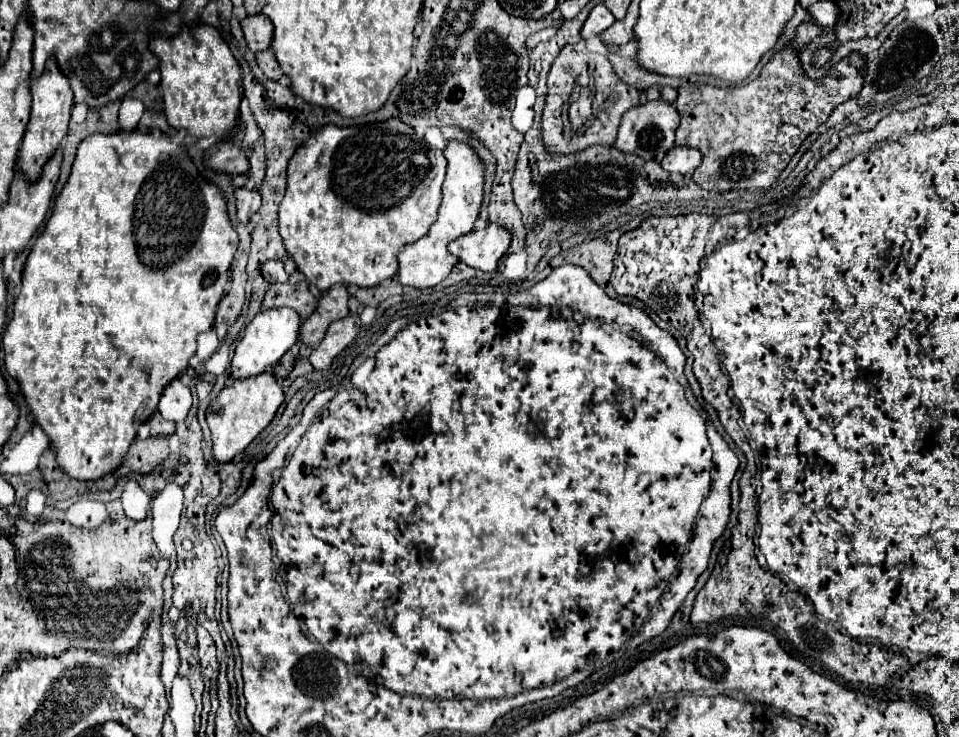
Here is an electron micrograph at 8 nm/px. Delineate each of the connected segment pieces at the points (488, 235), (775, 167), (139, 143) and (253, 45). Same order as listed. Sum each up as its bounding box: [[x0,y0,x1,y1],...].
[[447,225,511,271],[675,49,865,191],[3,131,239,481],[241,15,273,53]]

